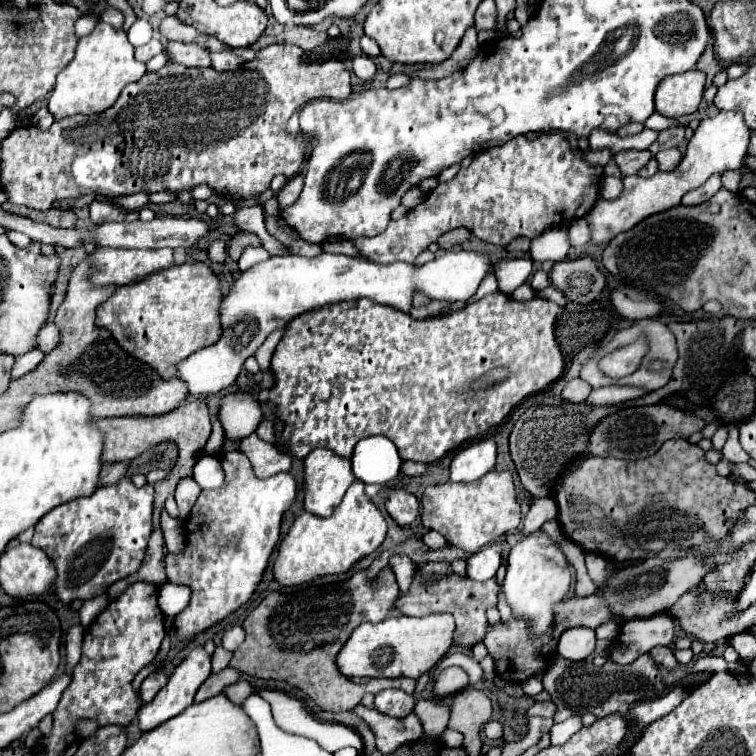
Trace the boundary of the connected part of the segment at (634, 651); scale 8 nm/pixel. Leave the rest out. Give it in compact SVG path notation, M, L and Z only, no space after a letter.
M668 614L626 620L618 640L612 644L610 658L618 664L630 664L654 646L670 646L674 640L674 620Z

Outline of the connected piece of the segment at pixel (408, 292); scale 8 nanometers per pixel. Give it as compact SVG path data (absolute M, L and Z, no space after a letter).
M464 246L438 252L434 260L422 266L406 262L376 264L360 256L340 254L320 254L314 258L296 254L272 256L252 270L242 272L234 282L230 294L222 302L222 338L216 344L202 348L182 360L178 364L180 380L188 384L188 392L192 396L216 394L236 380L246 358L250 358L262 346L272 330L286 326L290 320L304 312L360 298L392 306L400 312L410 312L412 296L416 292L422 292L430 300L440 302L468 300L490 270L492 256L488 252Z

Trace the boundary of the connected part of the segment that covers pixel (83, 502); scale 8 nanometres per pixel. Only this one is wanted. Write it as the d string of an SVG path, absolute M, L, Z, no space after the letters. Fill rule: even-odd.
M122 478L112 486L100 486L88 498L74 498L50 510L38 524L32 544L46 550L54 560L58 578L56 594L62 602L76 598L88 600L104 594L116 580L134 574L146 556L152 534L154 486L136 488L130 478Z

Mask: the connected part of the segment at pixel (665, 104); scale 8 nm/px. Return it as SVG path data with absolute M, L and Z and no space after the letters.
M700 70L666 76L656 88L656 112L668 118L696 112L704 94L704 80Z

